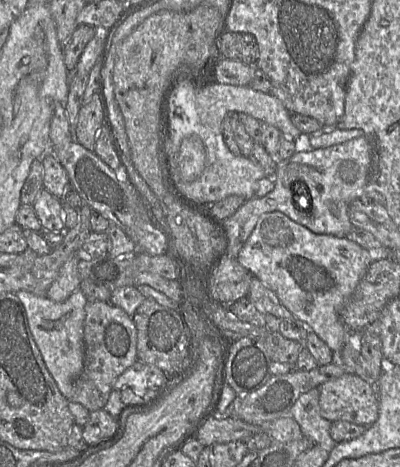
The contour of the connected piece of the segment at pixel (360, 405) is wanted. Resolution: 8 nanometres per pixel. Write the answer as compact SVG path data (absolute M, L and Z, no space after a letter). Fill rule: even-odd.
M345 373L319 386L319 408L323 418L369 426L379 415L376 388L360 376Z

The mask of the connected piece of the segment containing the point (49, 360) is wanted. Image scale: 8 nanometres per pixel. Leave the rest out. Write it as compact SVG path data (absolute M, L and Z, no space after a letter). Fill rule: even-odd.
M78 288L67 300L60 303L47 296L37 296L28 291L18 291L14 294L25 308L32 336L48 371L61 394L69 401L74 382L81 374L84 365L84 320L85 305L88 302L85 294Z

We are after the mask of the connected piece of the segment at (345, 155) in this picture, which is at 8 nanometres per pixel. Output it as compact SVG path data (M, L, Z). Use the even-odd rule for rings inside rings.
M323 127L313 134L310 144L313 149L295 151L288 159L278 162L271 192L246 200L234 214L222 220L228 237L228 257L237 257L259 217L268 212L280 211L316 234L346 237L351 231L348 207L352 201L361 199L365 191L371 165L370 143L360 129ZM296 188L304 193L303 203L296 203Z

